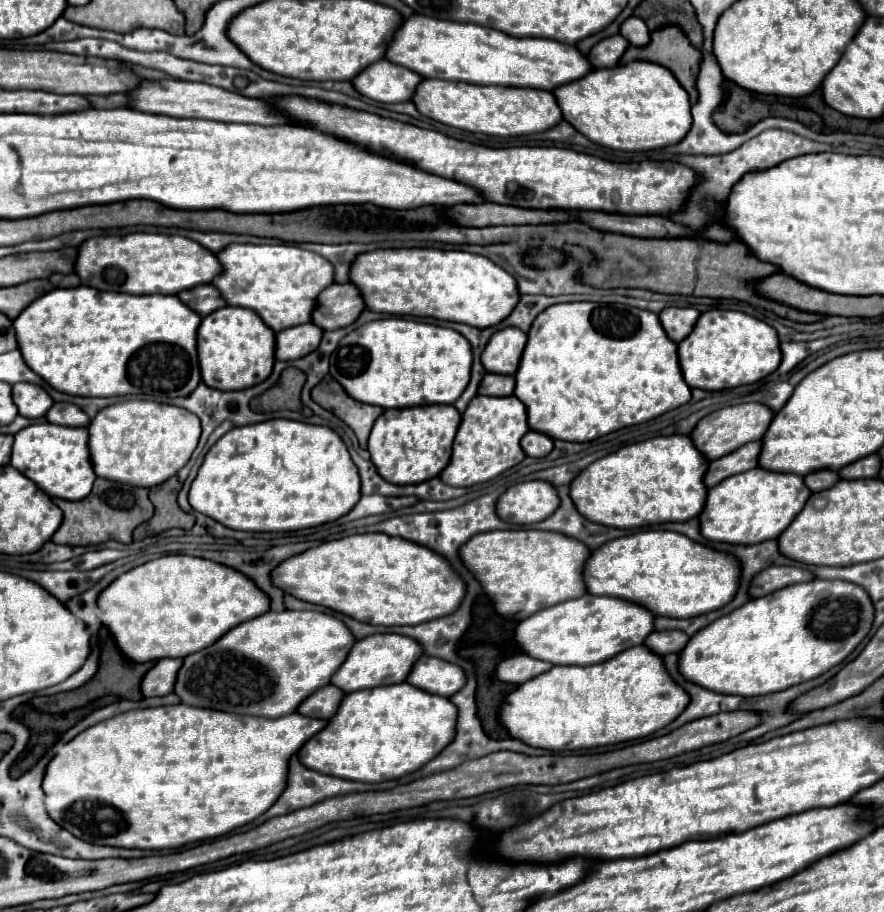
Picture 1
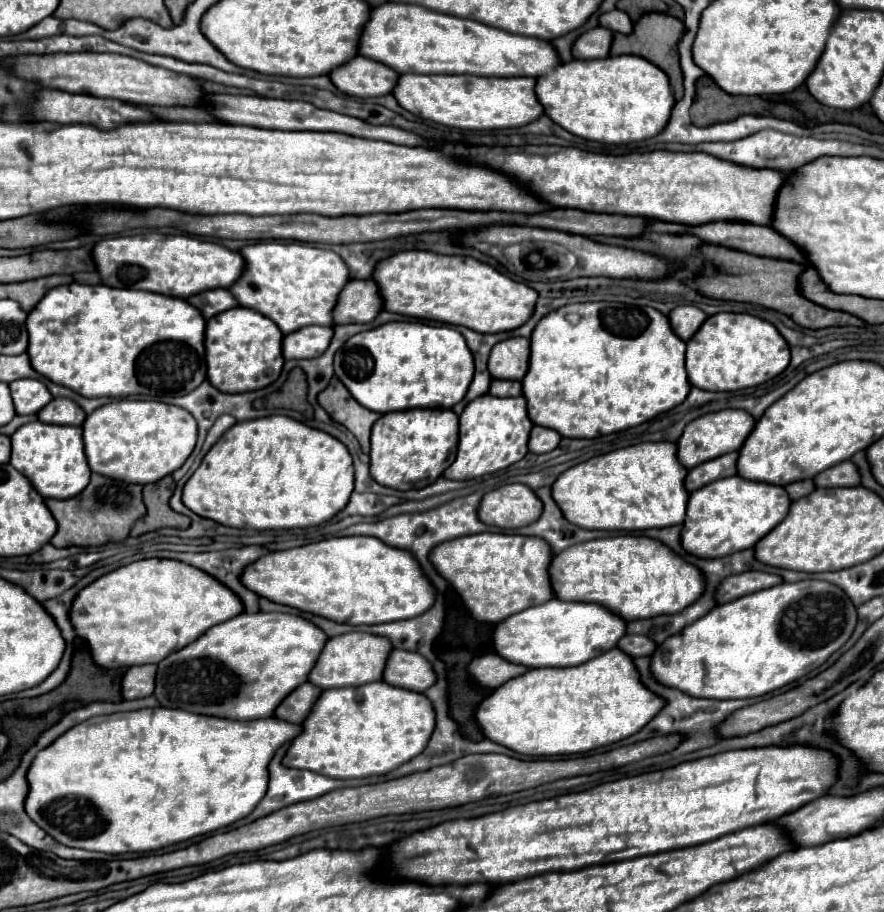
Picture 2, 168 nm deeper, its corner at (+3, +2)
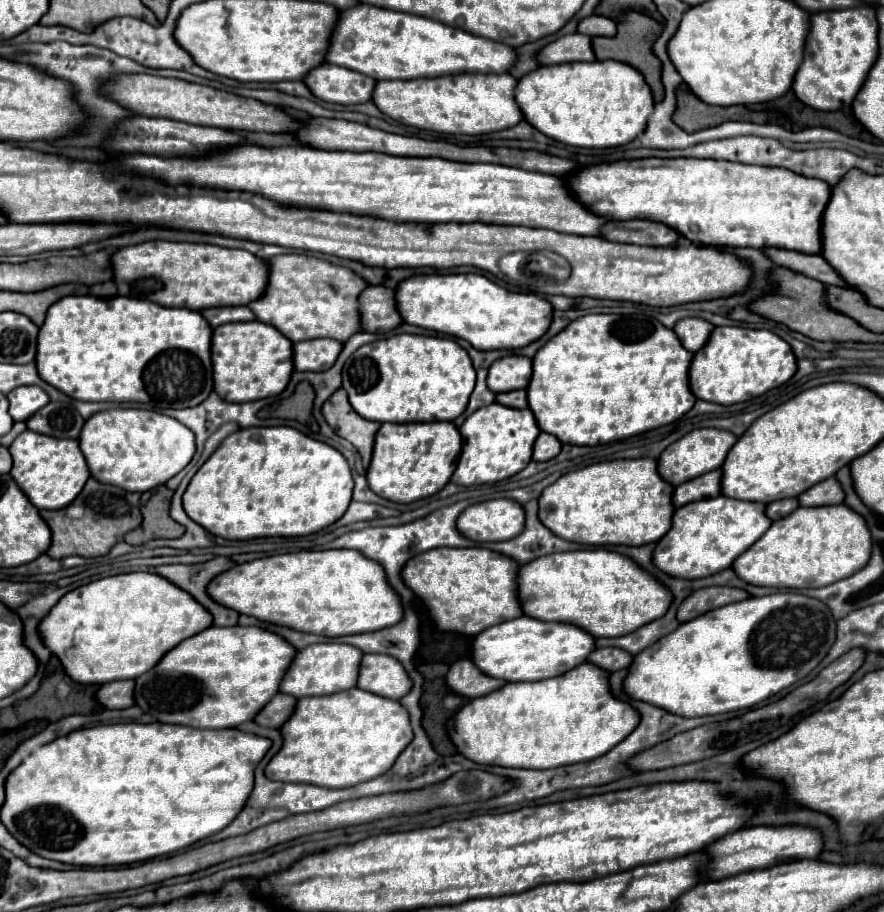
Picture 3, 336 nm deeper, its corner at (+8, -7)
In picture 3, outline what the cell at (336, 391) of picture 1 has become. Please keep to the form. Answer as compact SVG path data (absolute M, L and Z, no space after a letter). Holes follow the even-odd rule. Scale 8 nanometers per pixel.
M341 388L337 390L325 404L323 404L323 416L327 424L335 430L337 436L349 440L361 454L363 458L363 468L369 466L371 462L371 452L373 452L373 442L375 434L381 428L379 422L371 422L361 418L349 404L347 392Z

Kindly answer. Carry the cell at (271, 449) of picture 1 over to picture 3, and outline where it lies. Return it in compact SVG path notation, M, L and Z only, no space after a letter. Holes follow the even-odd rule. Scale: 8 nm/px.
M289 426L241 428L227 436L197 470L183 494L183 508L191 520L215 536L247 540L261 536L307 536L337 522L349 508L353 494L351 468L341 452Z

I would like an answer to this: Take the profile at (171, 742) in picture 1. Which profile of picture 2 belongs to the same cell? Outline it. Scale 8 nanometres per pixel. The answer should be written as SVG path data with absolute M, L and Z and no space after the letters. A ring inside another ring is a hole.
M140 709L140 711L128 711L128 713L112 713L102 717L92 717L84 723L78 723L70 731L66 731L58 741L54 741L50 747L42 749L36 759L32 761L32 767L28 769L28 783L30 793L26 797L26 813L46 831L50 833L58 843L68 847L80 847L88 851L102 851L102 853L128 853L128 851L154 851L162 849L166 845L174 845L180 841L188 841L198 835L212 833L216 829L228 827L236 823L238 819L248 817L256 805L262 801L262 797L268 791L268 763L272 761L274 753L294 737L302 733L300 725L292 725L288 721L282 721L278 717L270 719L258 719L258 721L234 721L234 719L220 719L220 717L206 717L188 713L184 709Z

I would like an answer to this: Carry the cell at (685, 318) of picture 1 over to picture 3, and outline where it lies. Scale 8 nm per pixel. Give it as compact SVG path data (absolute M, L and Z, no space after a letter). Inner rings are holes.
M685 318L685 320L679 320L673 330L681 338L681 344L689 352L695 354L697 350L701 350L707 344L713 328L715 326L711 322L707 322L707 320L701 320L701 318Z

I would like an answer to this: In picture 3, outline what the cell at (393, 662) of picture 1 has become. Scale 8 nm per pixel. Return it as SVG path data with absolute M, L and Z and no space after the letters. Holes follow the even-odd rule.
M327 642L327 644L311 644L303 650L299 650L289 664L279 692L289 694L293 698L303 698L303 696L323 696L323 694L333 694L341 690L349 690L357 682L357 670L361 662L361 650L349 644L337 644L337 642Z

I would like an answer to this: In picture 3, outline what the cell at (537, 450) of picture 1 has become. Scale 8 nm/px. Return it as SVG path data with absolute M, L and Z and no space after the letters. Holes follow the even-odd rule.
M541 432L533 446L533 460L539 460L539 462L551 460L559 454L559 450L561 450L561 442L555 436Z

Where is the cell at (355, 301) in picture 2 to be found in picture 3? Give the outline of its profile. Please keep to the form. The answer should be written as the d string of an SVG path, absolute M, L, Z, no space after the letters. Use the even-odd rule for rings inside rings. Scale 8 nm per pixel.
M387 286L365 288L359 298L359 308L365 332L385 334L403 322L395 302L395 290Z

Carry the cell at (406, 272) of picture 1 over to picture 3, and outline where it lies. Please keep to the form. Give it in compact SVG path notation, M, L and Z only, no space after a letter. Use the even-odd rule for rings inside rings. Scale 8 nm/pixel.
M431 274L431 276L413 276L409 280L403 280L397 288L397 308L407 324L457 336L461 340L467 340L475 350L523 348L539 340L549 330L553 320L553 304L547 302L545 298L539 298L537 294L509 292L481 274L447 274L447 276Z

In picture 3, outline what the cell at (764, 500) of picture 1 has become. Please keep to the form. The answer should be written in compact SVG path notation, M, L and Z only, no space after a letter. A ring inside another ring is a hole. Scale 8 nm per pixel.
M727 496L691 502L675 510L671 530L657 542L653 550L653 564L661 572L675 578L707 578L729 568L735 558L757 542L769 526L771 522L765 518L763 504L733 500Z

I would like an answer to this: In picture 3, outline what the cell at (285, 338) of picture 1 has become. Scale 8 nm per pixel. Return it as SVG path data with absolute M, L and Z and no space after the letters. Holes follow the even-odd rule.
M329 338L297 342L293 346L295 370L301 370L301 372L329 370L337 362L337 356L341 354L341 350L343 350L343 344Z

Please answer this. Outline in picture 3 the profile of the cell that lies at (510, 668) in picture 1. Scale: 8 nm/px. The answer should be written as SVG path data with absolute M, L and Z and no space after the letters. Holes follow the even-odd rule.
M457 660L449 666L449 672L445 674L445 684L459 696L477 698L501 688L505 682L475 670L471 660Z

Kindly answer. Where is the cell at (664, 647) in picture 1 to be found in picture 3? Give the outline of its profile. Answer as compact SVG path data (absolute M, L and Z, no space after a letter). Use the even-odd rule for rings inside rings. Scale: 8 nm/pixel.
M595 648L589 656L587 662L607 670L607 672L617 672L629 666L631 662L631 654L625 654L625 650L617 650L617 648Z

